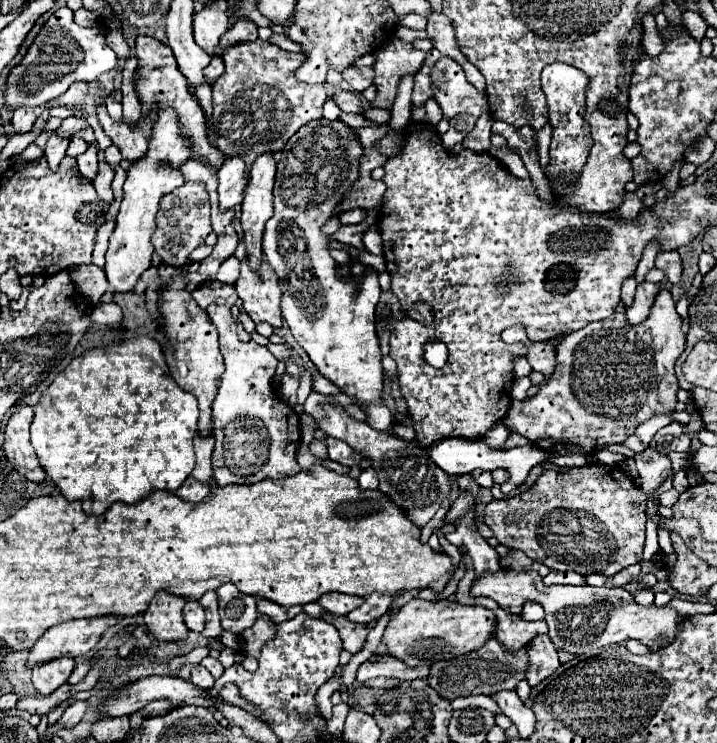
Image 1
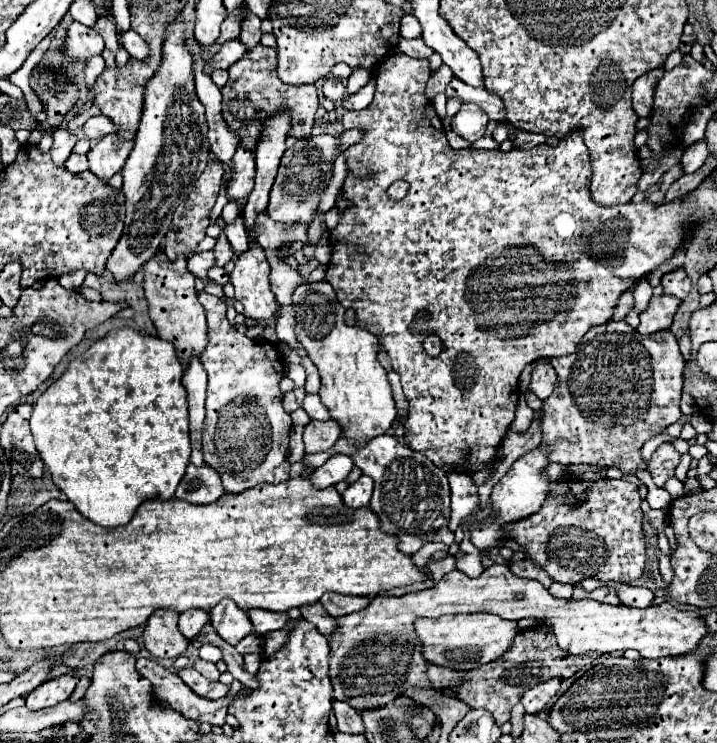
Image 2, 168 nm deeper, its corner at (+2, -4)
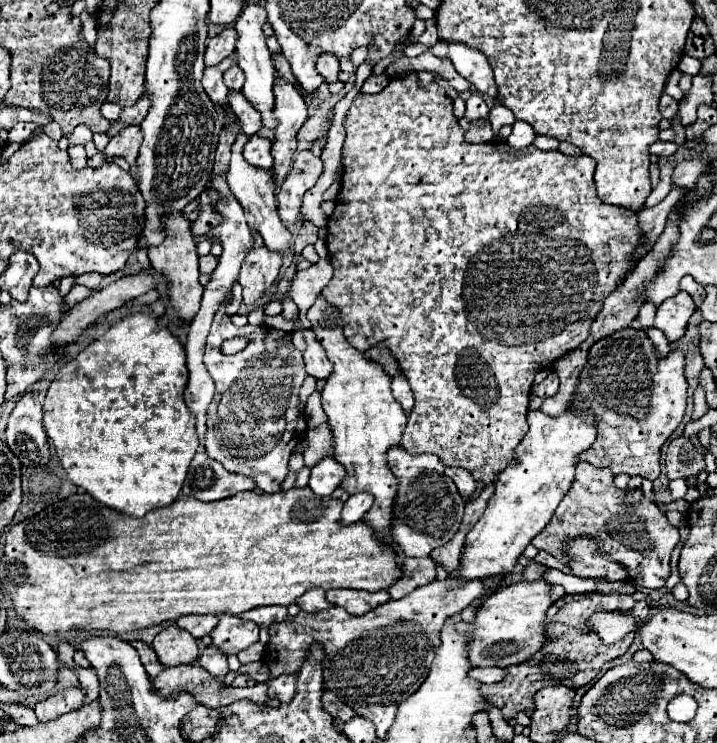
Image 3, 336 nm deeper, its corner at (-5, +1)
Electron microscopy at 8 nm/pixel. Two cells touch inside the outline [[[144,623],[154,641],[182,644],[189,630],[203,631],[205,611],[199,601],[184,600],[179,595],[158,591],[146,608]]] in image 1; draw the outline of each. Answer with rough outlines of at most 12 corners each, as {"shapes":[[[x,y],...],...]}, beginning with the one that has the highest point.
{"shapes":[[[158,591],[144,613],[156,642],[188,637],[186,600]],[[186,600],[184,624],[190,631],[202,632],[205,611],[199,601]]]}

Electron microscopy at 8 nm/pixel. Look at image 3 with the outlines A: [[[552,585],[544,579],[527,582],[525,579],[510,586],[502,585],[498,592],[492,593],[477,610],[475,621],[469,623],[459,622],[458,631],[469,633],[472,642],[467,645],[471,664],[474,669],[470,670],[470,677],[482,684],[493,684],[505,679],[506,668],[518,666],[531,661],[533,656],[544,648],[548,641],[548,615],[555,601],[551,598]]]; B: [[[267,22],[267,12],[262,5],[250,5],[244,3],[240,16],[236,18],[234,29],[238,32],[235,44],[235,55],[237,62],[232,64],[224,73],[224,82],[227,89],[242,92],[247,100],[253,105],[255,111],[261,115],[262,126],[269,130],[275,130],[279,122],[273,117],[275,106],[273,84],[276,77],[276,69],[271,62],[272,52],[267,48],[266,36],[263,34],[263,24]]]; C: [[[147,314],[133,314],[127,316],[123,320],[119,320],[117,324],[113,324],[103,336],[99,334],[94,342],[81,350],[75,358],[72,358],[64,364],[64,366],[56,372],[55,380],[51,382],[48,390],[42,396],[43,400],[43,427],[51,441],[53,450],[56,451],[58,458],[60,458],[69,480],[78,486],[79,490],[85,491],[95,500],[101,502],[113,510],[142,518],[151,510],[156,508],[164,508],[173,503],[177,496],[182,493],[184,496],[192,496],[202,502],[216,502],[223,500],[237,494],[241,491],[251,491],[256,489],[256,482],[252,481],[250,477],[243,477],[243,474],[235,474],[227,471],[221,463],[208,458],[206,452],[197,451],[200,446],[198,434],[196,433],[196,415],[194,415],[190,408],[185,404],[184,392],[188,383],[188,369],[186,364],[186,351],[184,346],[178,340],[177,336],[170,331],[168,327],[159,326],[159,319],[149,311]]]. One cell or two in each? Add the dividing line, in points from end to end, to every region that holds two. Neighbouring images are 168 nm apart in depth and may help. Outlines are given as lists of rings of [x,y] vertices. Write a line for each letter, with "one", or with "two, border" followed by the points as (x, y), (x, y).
A: two, border (474, 667), (498, 666), (505, 669)
B: two, border (236, 62), (245, 76), (241, 91)
C: two, border (198, 451), (190, 460), (184, 482), (181, 486), (182, 492)

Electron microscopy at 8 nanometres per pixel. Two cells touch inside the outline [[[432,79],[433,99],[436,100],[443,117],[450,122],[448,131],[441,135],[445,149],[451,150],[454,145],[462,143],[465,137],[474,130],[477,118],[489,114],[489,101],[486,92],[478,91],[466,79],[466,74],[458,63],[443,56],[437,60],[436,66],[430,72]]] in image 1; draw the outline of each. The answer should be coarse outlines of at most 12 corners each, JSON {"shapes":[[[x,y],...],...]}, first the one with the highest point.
{"shapes":[[[443,56],[430,77],[444,118],[489,114],[486,92]],[[461,114],[449,120],[441,135],[445,149],[462,143],[477,118]]]}

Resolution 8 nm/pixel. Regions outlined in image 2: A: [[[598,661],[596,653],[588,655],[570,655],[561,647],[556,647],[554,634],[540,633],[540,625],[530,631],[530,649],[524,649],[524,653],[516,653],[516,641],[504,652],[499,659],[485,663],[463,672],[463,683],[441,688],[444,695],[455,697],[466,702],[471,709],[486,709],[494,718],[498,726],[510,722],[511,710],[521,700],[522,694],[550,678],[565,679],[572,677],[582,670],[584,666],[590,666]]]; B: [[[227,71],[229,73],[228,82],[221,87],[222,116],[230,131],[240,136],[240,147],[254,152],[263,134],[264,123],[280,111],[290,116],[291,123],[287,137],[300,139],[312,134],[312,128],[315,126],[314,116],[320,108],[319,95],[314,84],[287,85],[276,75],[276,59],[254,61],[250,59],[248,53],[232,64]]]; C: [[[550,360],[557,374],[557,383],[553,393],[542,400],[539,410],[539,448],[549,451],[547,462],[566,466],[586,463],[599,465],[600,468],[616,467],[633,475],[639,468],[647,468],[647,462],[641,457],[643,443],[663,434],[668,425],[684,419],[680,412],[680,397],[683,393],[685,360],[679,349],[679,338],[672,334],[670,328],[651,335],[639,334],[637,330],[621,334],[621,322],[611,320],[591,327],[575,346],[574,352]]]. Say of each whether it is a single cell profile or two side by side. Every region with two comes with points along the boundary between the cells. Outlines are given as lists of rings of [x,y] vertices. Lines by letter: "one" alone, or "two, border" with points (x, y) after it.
A: one
B: one
C: one

